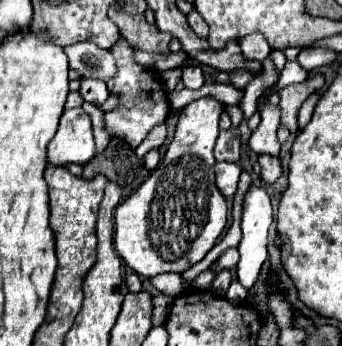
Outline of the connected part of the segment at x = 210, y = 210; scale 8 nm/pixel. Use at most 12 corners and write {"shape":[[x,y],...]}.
{"shape":[[187,104],[153,174],[115,210],[143,276],[185,272],[227,224],[223,104]]}

